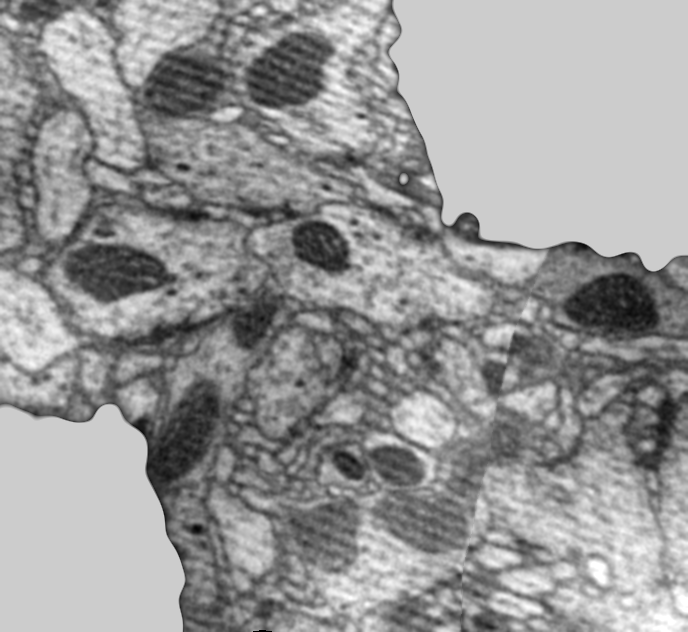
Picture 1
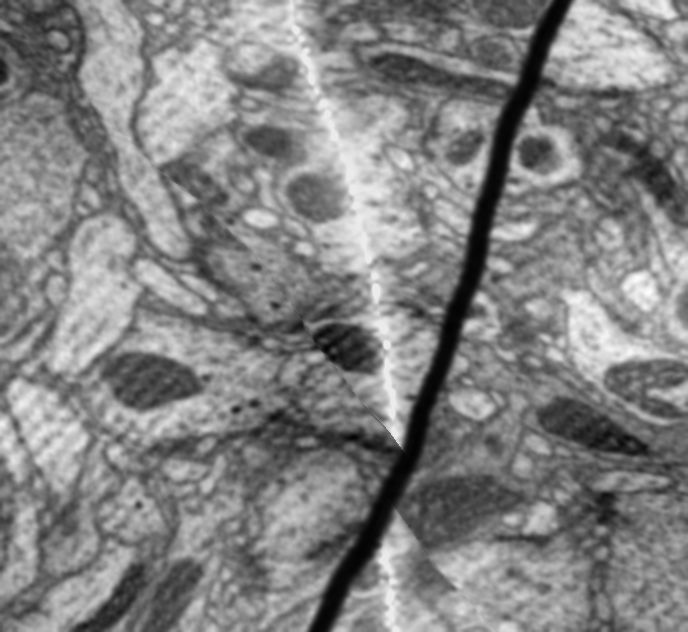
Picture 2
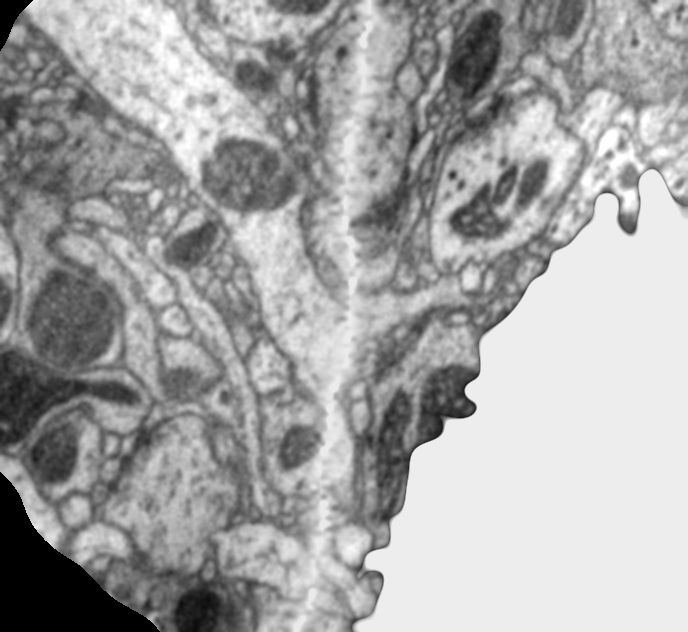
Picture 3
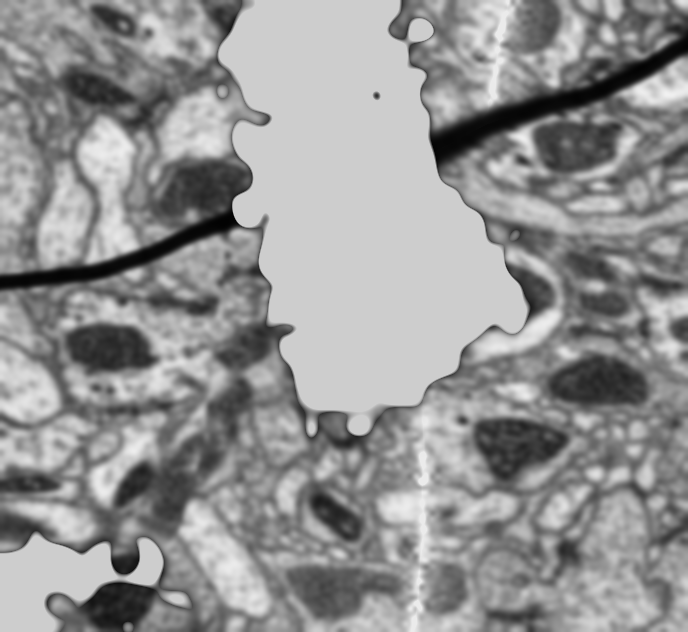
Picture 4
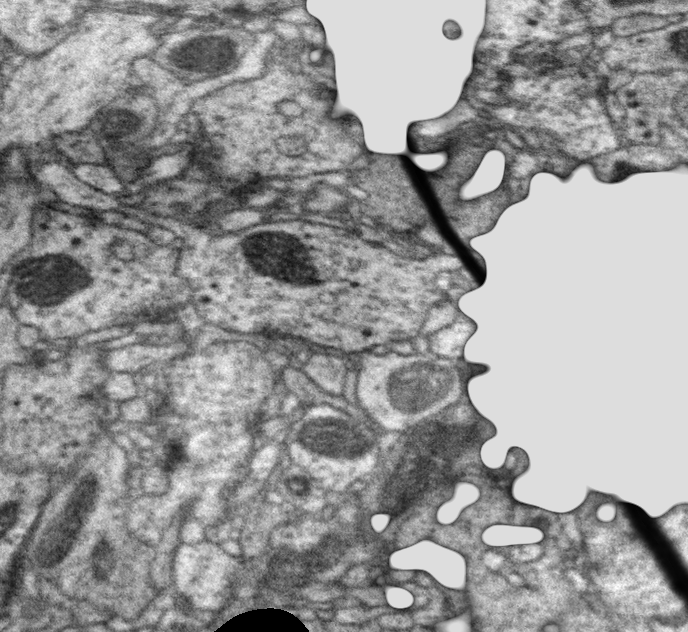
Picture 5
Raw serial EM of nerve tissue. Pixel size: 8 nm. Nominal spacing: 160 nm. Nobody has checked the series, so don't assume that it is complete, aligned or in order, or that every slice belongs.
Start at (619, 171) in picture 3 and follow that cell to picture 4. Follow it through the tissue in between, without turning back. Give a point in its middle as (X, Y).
(564, 138)

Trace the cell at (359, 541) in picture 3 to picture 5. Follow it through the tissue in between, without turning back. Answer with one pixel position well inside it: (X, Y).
(322, 283)

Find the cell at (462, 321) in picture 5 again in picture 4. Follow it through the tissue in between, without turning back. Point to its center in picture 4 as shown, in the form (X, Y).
(525, 394)

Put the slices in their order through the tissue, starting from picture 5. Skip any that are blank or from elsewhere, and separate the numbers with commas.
5, 2, 1, 4, 3

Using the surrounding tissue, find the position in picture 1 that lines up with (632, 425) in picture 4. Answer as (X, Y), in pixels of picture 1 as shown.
(625, 347)

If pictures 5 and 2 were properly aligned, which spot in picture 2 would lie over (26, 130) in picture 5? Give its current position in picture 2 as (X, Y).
(121, 216)

